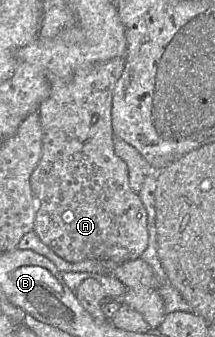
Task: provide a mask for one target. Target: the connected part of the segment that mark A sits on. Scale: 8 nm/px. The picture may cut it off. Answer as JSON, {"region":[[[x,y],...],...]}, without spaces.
{"region":[[[117,57],[95,64],[76,73],[73,78],[63,85],[52,85],[50,96],[38,108],[42,126],[42,155],[39,163],[30,176],[30,187],[37,201],[37,213],[34,222],[34,231],[47,247],[62,259],[77,263],[84,260],[113,260],[118,263],[139,258],[148,242],[147,214],[137,195],[129,186],[127,166],[123,160],[116,156],[113,146],[112,130],[112,98],[117,81],[124,70],[124,58]]]}

